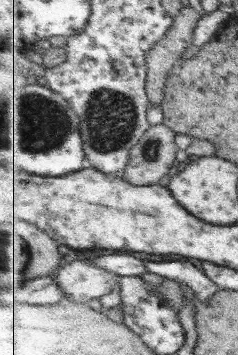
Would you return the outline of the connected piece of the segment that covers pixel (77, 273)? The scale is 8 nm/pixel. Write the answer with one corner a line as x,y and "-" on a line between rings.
84,260
65,264
54,276
68,300
83,304
107,296
122,278

